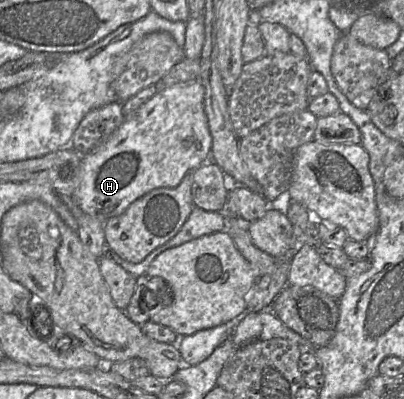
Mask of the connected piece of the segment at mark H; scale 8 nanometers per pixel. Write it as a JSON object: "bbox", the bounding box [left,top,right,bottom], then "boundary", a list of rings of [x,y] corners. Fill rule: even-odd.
{"bbox":[72,80,212,222],"boundary":[[[199,80],[161,87],[139,109],[124,117],[123,123],[99,148],[85,154],[80,182],[72,199],[81,211],[103,222],[117,217],[137,199],[158,188],[175,188],[182,179],[211,158],[212,138],[204,111],[204,87]]]}

